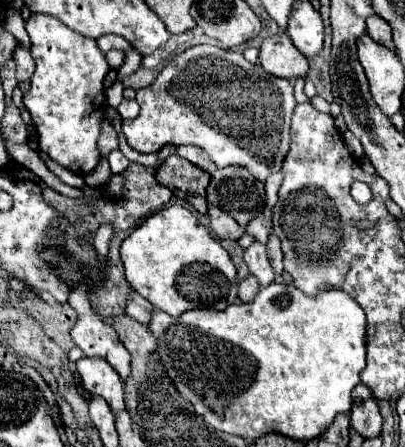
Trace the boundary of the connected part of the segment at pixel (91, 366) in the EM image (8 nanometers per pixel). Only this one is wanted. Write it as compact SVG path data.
M85 356L77 362L77 372L81 376L81 386L85 392L91 396L101 396L115 414L125 410L123 382L105 360Z

